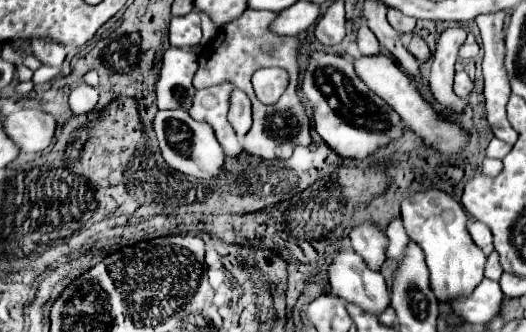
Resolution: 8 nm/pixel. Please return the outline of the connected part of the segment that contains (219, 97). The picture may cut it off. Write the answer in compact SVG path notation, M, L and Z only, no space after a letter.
M220 83L198 91L194 105L190 109L190 115L198 121L208 123L214 129L216 139L228 157L238 157L242 153L242 147L236 139L232 125L226 119L232 91L234 91L232 83Z

